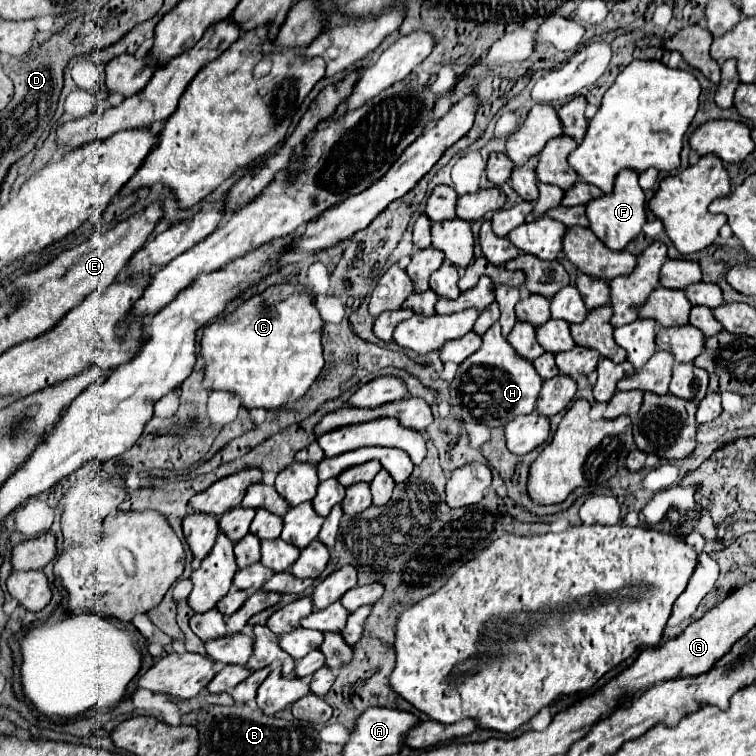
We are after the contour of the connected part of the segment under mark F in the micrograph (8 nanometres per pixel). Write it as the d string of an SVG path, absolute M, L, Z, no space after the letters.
M622 170L616 176L614 182L614 190L612 194L604 194L600 198L594 198L586 204L586 212L590 218L590 228L594 230L594 234L612 250L622 250L626 248L626 244L636 238L644 224L648 222L646 218L646 196L644 190L638 184L638 174L636 170Z

